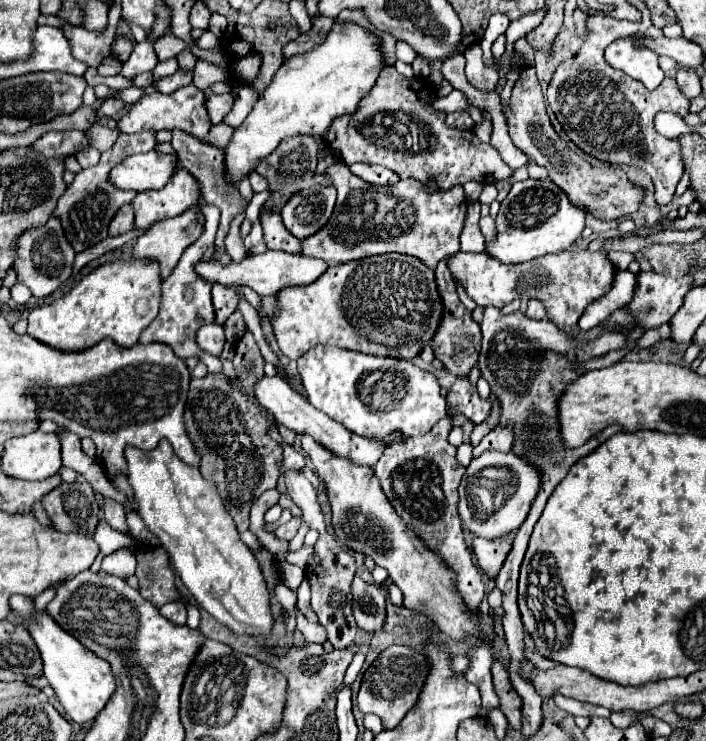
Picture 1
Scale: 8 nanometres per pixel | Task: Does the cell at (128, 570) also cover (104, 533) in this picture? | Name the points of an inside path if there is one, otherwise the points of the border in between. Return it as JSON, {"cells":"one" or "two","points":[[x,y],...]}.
{"cells":"two","points":[[101,556],[111,554],[112,552],[115,552],[117,549],[120,548],[131,548],[133,551],[135,551]]}

